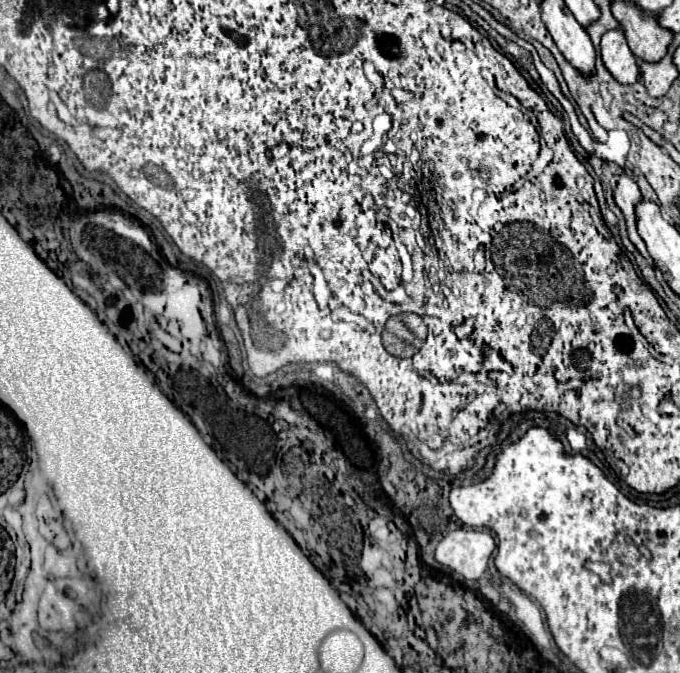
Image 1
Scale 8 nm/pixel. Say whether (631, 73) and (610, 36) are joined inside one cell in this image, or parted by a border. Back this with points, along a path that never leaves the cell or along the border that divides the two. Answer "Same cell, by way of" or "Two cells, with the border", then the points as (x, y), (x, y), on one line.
Same cell, by way of (625, 73), (612, 65)

